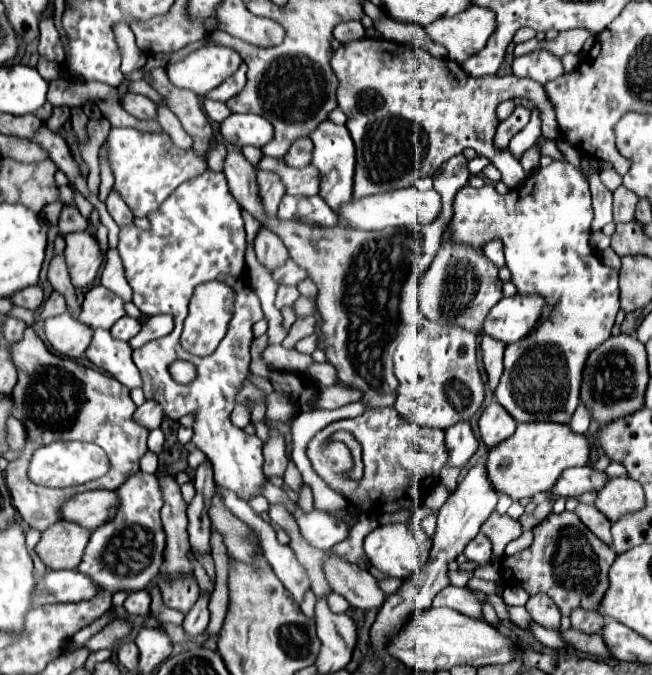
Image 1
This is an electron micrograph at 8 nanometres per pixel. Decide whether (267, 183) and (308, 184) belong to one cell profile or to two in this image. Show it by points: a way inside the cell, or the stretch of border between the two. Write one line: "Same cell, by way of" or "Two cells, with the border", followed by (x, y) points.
Two cells, with the border (257, 169), (277, 174), (280, 177), (282, 184), (284, 185), (285, 195)

